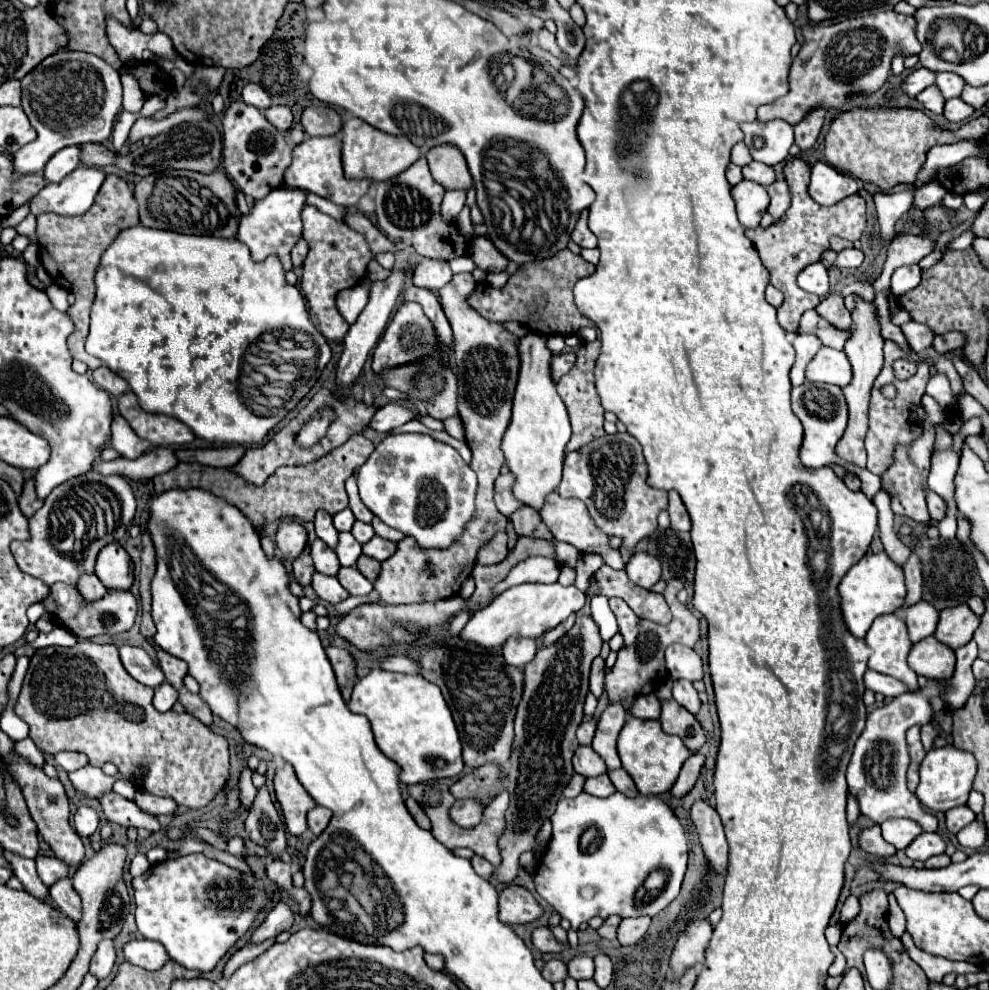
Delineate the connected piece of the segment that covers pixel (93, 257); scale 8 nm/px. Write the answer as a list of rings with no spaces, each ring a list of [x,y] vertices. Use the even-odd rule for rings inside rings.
[[[108,175],[94,199],[94,205],[90,207],[90,211],[86,211],[80,217],[62,217],[62,215],[54,215],[54,213],[42,213],[36,217],[38,219],[38,239],[40,239],[40,261],[44,265],[44,269],[48,271],[50,279],[54,279],[56,285],[62,285],[64,289],[72,291],[76,301],[74,305],[68,309],[70,319],[76,325],[76,331],[68,337],[68,347],[74,359],[84,361],[90,369],[100,367],[100,359],[90,357],[84,351],[84,343],[88,337],[88,315],[90,315],[90,307],[94,301],[94,271],[100,263],[100,255],[106,251],[106,247],[116,239],[116,235],[122,229],[134,227],[138,225],[138,203],[128,187],[126,181],[122,181],[116,175]]]

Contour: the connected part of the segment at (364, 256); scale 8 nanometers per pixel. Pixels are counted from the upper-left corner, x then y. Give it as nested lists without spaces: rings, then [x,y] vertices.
[[[304,205],[302,209],[302,237],[306,239],[310,251],[304,259],[304,273],[302,273],[302,291],[308,299],[308,311],[316,325],[316,329],[334,343],[344,343],[346,331],[350,325],[342,319],[342,315],[336,309],[336,295],[342,289],[358,285],[366,277],[366,267],[372,259],[370,247],[366,239],[350,229],[346,223],[338,223],[336,219],[320,213],[312,205]]]

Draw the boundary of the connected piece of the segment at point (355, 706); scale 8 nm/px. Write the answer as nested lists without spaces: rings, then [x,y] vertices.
[[[374,669],[354,685],[348,709],[368,717],[378,749],[400,765],[400,781],[404,785],[456,777],[462,773],[462,743],[452,713],[438,685],[426,681],[422,675]]]

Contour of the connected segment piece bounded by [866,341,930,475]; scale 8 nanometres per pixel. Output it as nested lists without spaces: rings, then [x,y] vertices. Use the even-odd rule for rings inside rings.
[[[884,341],[884,369],[882,373],[878,375],[876,383],[874,383],[874,389],[872,389],[872,399],[870,399],[870,429],[866,433],[866,453],[868,453],[868,461],[866,461],[866,469],[870,473],[876,473],[876,475],[882,475],[882,471],[886,471],[890,465],[892,465],[892,453],[894,453],[894,447],[896,445],[908,445],[912,443],[920,433],[922,433],[922,421],[918,419],[918,405],[920,405],[920,399],[924,395],[924,389],[926,389],[926,383],[930,379],[930,365],[926,361],[920,361],[920,369],[914,377],[910,379],[896,379],[894,377],[894,369],[892,369],[892,363],[896,359],[922,359],[918,357],[916,353],[910,353],[906,355],[906,351],[902,351],[894,341]],[[892,383],[896,387],[896,397],[894,399],[886,399],[880,389],[884,385]]]

